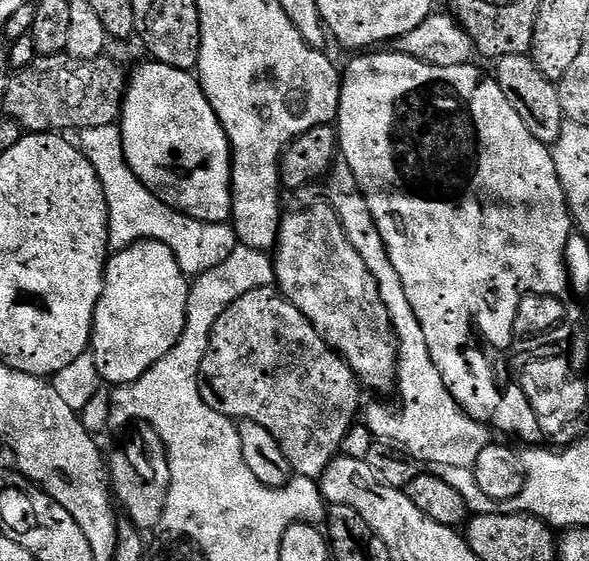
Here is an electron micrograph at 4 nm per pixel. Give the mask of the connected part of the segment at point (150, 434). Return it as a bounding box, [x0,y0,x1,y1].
[109,425,171,532]

